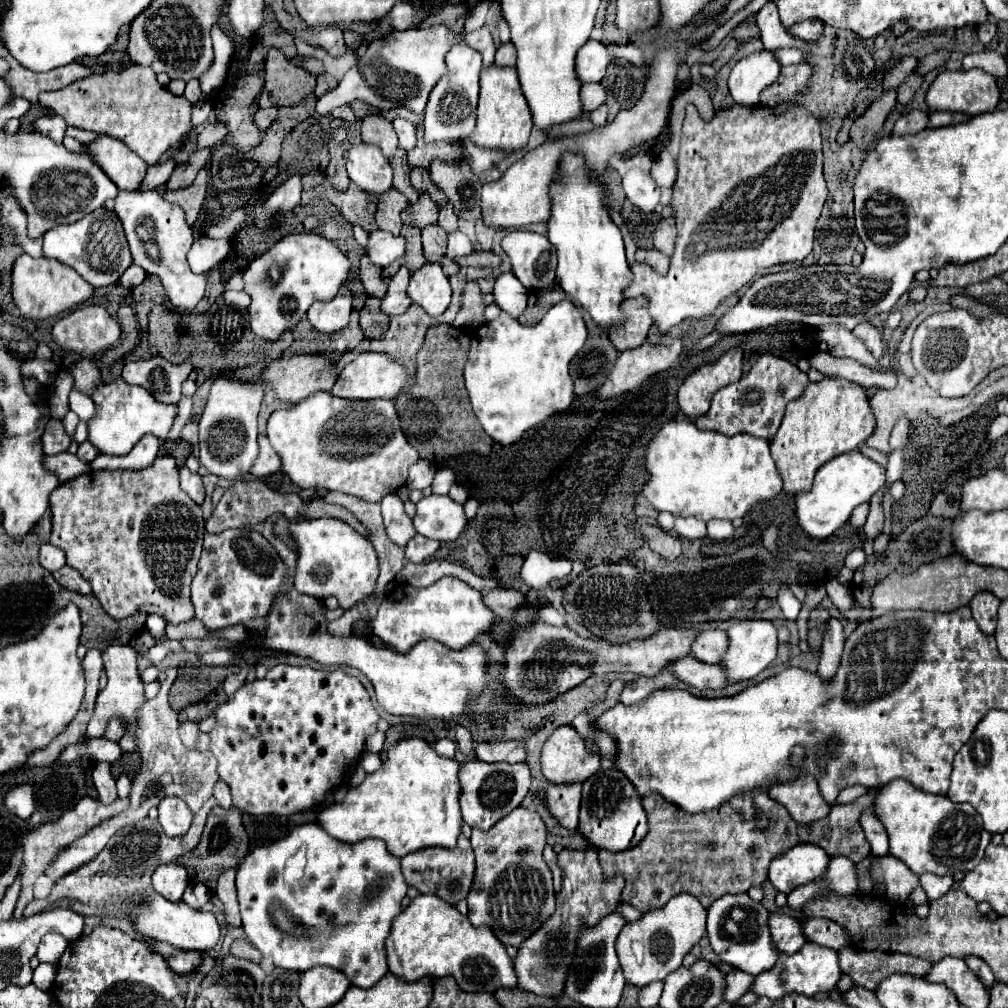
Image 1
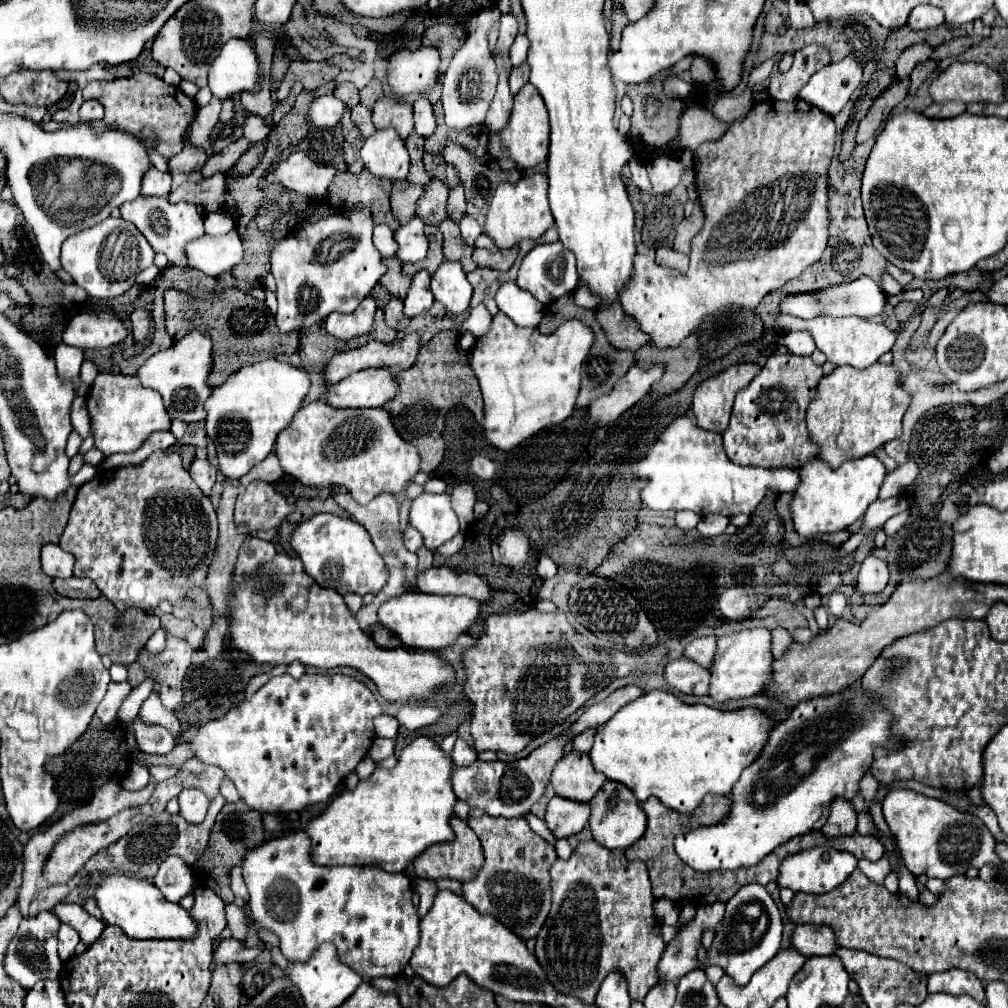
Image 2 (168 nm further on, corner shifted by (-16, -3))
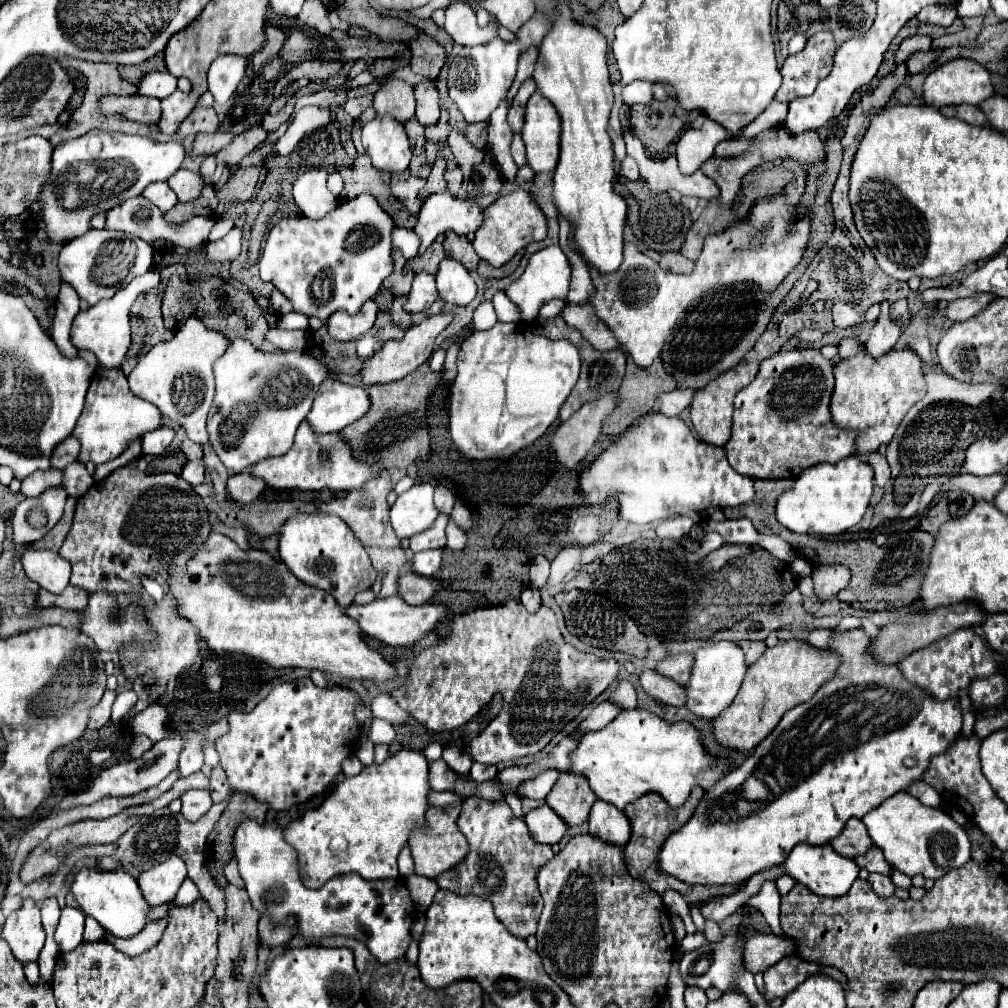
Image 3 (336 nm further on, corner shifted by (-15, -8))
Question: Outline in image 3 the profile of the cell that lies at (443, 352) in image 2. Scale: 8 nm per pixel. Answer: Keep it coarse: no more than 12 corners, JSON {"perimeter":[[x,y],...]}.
{"perimeter":[[427,362],[371,386],[371,412],[339,436],[367,464],[427,458]]}

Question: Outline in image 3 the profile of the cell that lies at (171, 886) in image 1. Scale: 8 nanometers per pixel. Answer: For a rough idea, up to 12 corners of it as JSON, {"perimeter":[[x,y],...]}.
{"perimeter":[[171,856],[137,876],[147,904],[175,898],[185,878],[185,862]]}

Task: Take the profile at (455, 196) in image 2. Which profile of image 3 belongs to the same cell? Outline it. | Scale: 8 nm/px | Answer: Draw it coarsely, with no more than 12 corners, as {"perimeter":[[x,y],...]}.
{"perimeter":[[461,168],[447,170],[447,188],[455,194],[461,186]]}

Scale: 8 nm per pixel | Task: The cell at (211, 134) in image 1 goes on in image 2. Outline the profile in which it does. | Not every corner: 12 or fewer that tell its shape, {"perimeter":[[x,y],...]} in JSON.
{"perimeter":[[248,115],[242,137],[258,143],[270,133],[264,119]]}

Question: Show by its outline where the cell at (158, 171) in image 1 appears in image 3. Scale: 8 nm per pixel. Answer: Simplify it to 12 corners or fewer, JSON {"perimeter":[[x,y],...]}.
{"perimeter":[[229,132],[197,134],[191,158],[217,154],[231,142]]}

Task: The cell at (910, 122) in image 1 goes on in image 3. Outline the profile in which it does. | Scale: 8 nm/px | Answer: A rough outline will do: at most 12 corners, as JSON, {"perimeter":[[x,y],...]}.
{"perimeter":[[971,104],[943,106],[943,116],[973,126],[991,126],[987,116]]}

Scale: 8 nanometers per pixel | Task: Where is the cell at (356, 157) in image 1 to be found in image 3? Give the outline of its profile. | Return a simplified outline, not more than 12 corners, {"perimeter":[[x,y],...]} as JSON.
{"perimeter":[[375,116],[361,140],[377,170],[409,168],[409,138],[393,116]]}

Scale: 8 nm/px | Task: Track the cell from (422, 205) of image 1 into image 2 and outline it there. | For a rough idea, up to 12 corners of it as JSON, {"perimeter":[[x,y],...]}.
{"perimeter":[[432,179],[416,215],[428,225],[448,217],[448,187]]}

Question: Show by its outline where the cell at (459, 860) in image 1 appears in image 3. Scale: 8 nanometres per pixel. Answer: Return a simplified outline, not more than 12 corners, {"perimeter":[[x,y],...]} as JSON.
{"perimeter":[[429,806],[409,840],[415,874],[435,878],[469,852],[457,806]]}

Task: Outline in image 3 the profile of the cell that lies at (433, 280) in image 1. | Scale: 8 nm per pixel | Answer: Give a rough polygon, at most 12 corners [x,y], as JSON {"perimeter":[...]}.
{"perimeter":[[445,258],[437,290],[445,302],[467,306],[477,284],[461,262]]}

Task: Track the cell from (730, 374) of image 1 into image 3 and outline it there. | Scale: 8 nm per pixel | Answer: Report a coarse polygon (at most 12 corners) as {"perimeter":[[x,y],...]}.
{"perimeter":[[741,362],[697,390],[691,422],[703,442],[731,436],[735,394],[757,376]]}

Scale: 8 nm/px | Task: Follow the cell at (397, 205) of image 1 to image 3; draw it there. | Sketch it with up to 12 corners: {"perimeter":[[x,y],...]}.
{"perimeter":[[411,172],[391,176],[393,194],[411,214],[421,208],[425,180]]}

